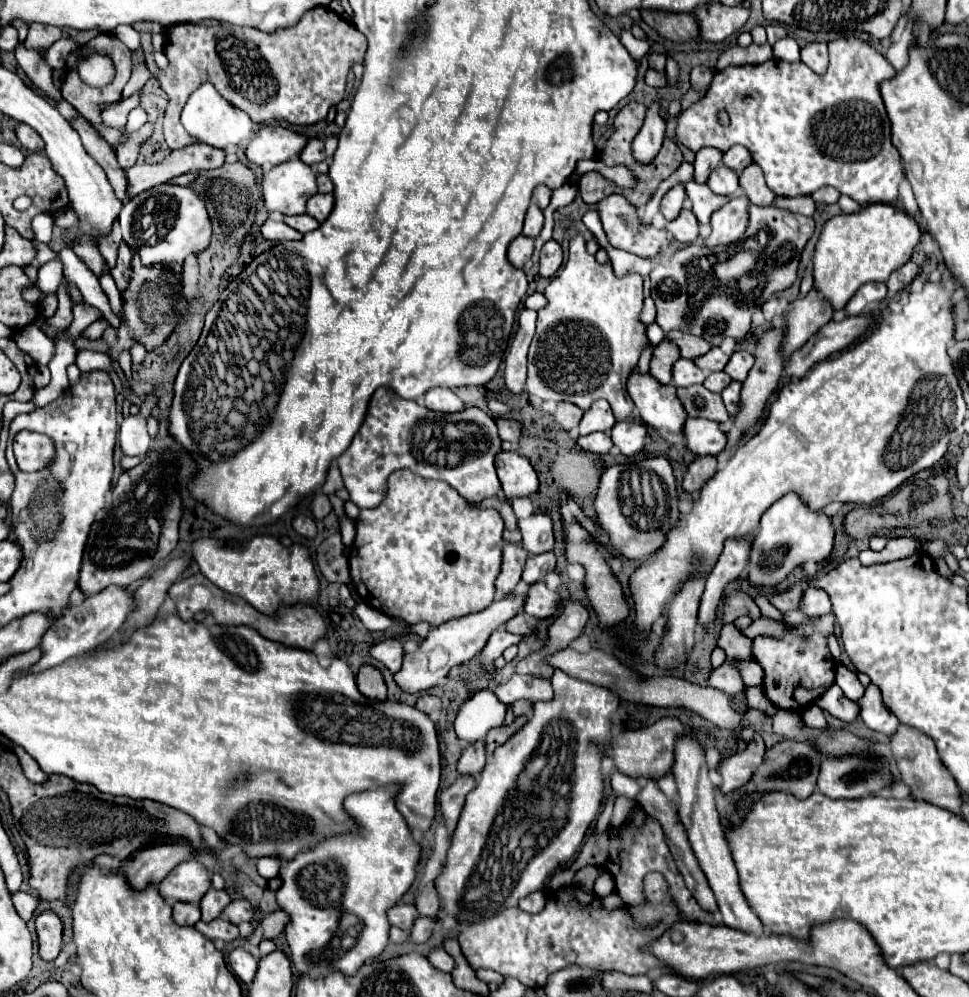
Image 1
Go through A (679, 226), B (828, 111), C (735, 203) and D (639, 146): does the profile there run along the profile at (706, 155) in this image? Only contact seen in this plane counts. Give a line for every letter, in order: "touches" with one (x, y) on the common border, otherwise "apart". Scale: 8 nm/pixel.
A: apart
B: touches (712, 147)
C: apart
D: apart

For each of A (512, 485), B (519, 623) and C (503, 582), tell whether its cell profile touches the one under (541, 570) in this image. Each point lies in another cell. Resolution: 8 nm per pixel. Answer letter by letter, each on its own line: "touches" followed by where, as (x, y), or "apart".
A: apart
B: apart
C: touches (524, 566)

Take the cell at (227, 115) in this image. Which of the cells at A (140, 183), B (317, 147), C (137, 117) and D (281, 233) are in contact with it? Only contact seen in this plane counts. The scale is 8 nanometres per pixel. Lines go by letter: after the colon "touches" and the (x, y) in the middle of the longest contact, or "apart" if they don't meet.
A: touches (213, 146)
B: apart
C: apart
D: apart

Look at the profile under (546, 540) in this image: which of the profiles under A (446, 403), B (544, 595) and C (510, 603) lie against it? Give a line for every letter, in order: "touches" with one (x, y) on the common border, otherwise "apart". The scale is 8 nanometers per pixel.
A: apart
B: apart
C: apart

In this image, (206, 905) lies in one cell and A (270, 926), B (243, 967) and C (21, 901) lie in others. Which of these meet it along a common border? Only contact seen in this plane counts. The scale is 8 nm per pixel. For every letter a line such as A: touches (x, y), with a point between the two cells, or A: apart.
A: apart
B: apart
C: apart

